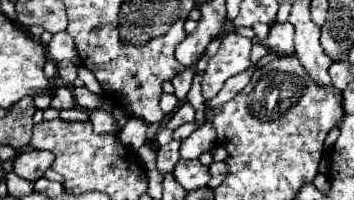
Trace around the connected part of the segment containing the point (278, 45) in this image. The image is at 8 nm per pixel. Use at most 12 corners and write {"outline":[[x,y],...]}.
{"outline":[[274,22],[264,44],[278,54],[294,52],[294,26]]}

